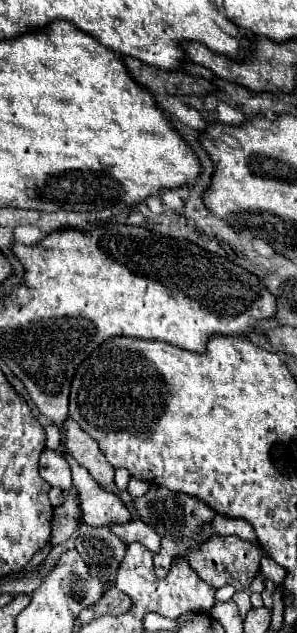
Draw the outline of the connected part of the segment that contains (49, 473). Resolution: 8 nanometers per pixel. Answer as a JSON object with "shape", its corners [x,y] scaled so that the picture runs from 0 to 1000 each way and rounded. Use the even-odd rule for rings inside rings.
{"shape":[[[152,709],[131,725],[131,747],[152,760],[165,760],[172,769],[199,769],[212,776],[232,776],[246,769],[232,731],[205,716]]]}

